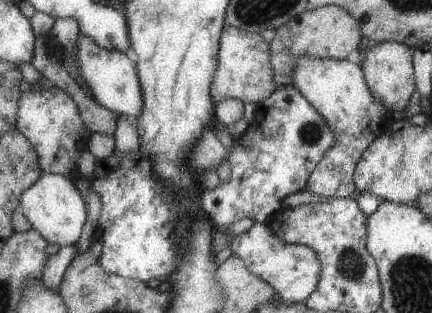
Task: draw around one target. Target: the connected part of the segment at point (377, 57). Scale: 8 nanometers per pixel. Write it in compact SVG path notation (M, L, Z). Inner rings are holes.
M386 41L374 44L369 53L365 54L361 69L369 90L390 112L396 111L396 108L404 108L408 98L416 90L412 76L412 48L402 42Z

